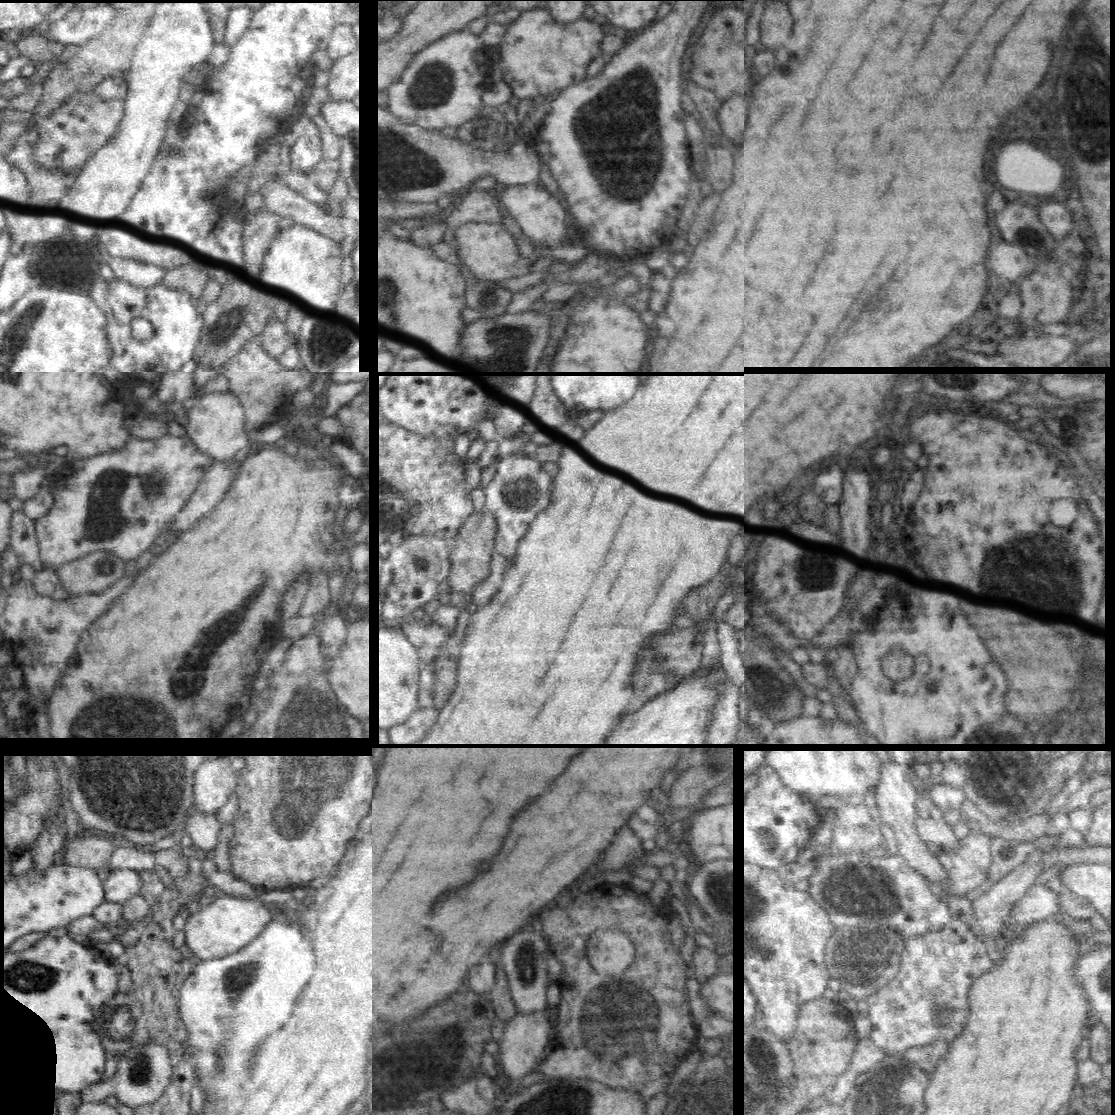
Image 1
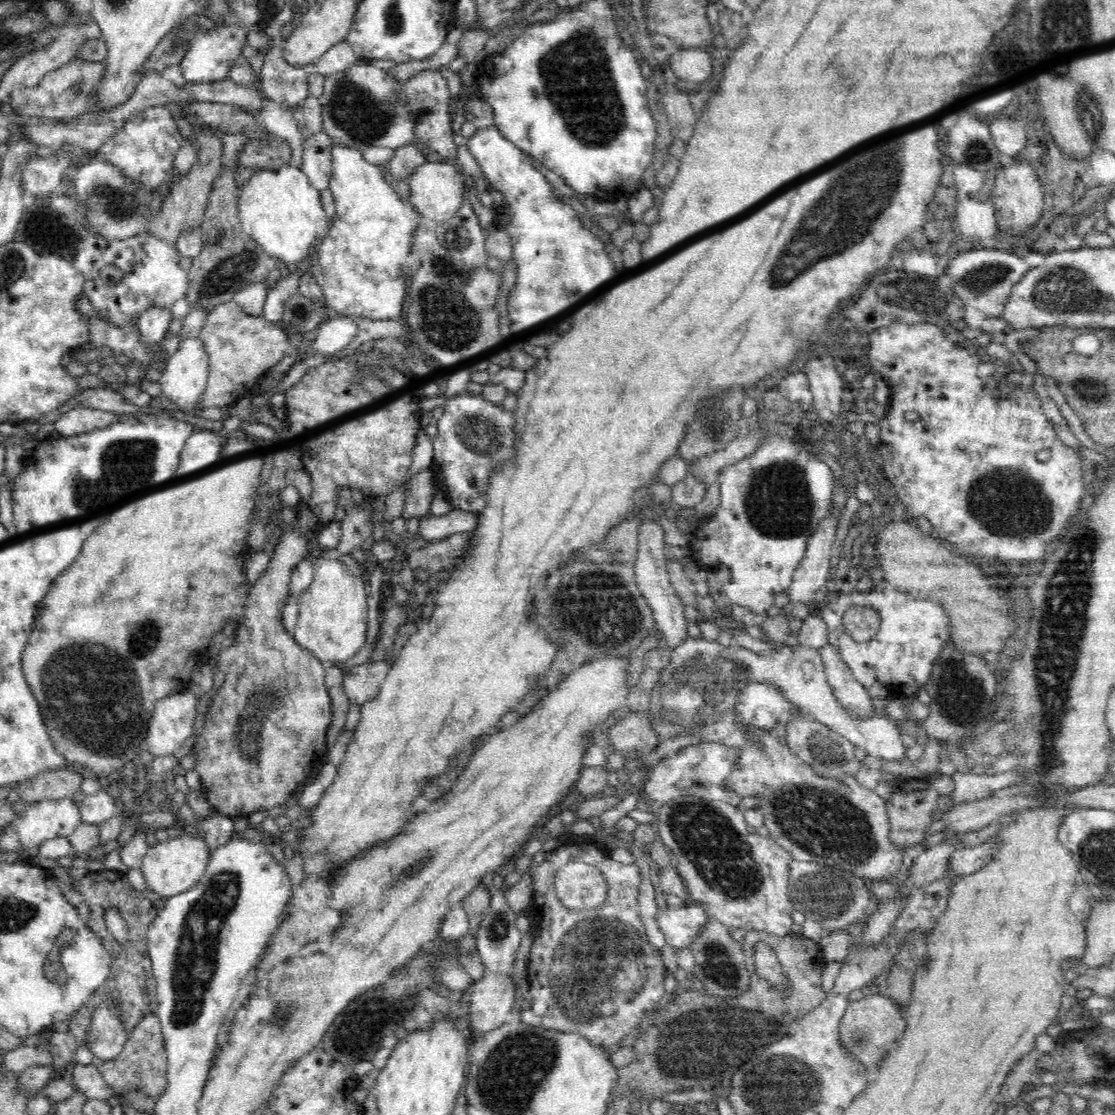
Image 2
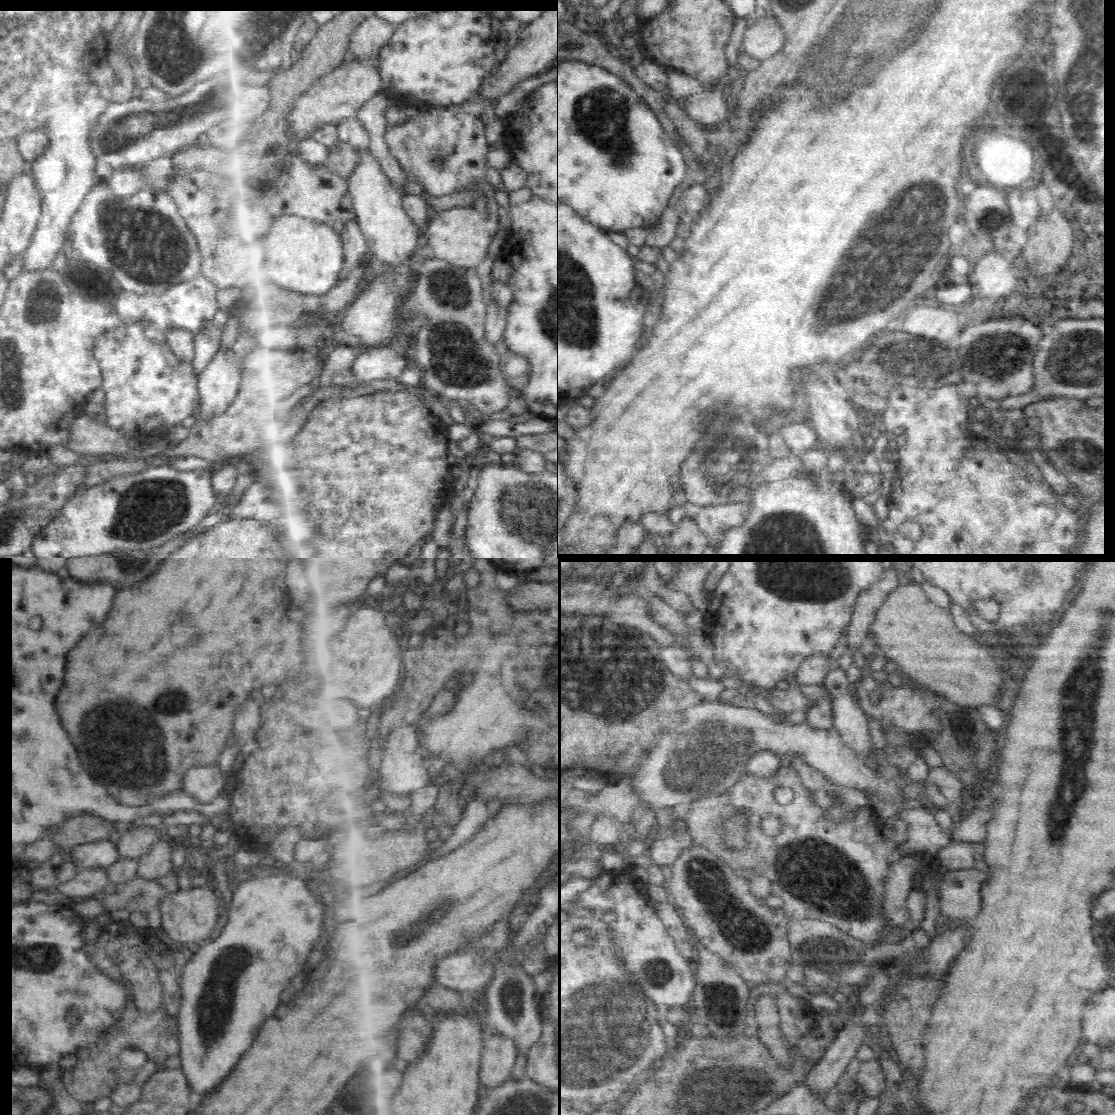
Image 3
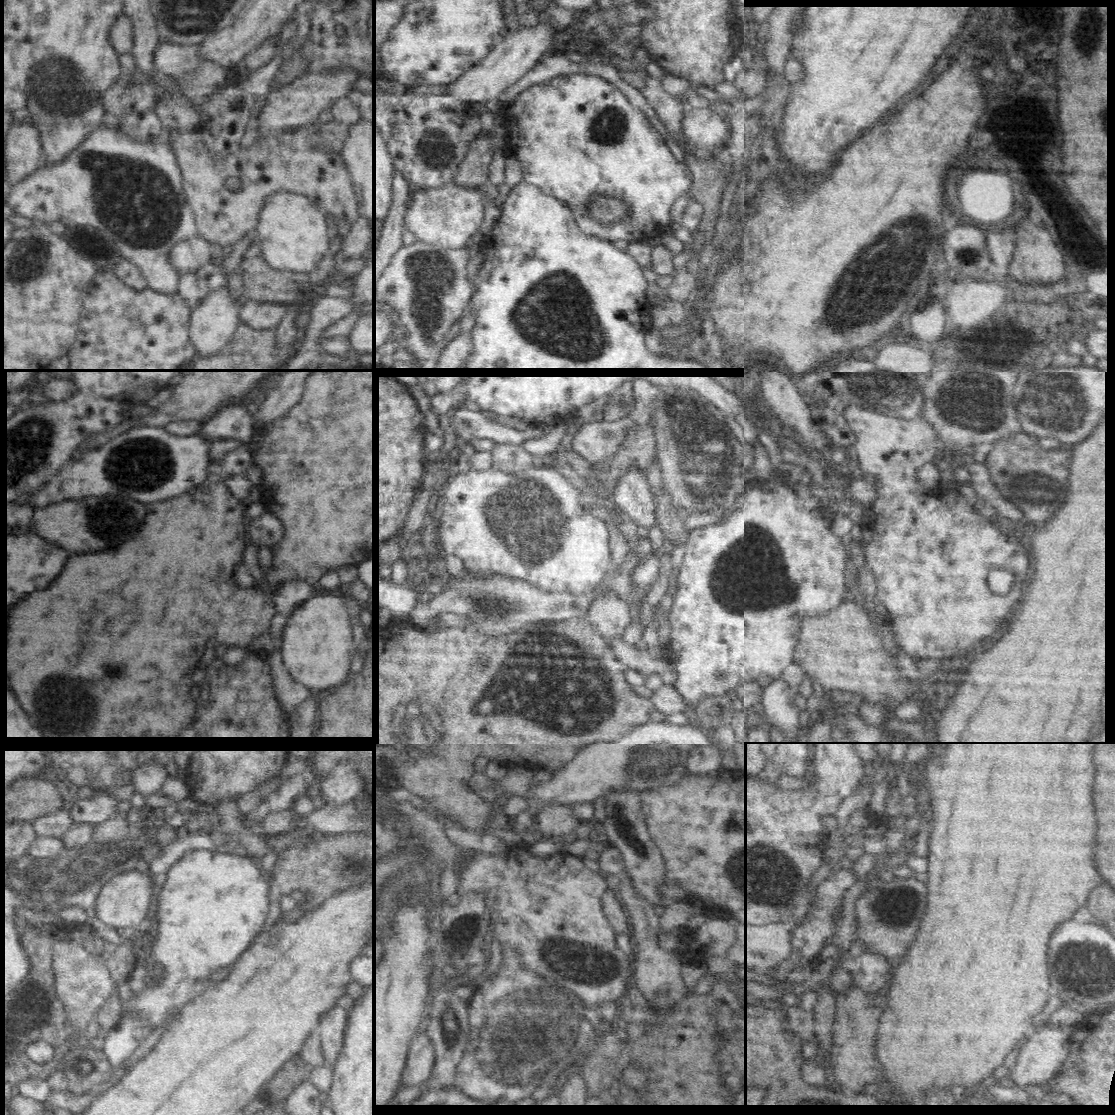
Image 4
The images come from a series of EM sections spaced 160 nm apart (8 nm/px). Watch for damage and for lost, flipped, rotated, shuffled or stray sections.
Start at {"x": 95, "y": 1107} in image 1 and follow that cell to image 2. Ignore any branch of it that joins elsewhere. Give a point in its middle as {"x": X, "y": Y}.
{"x": 24, "y": 1057}

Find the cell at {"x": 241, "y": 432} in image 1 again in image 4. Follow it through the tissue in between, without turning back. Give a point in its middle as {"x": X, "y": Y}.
{"x": 214, "y": 324}

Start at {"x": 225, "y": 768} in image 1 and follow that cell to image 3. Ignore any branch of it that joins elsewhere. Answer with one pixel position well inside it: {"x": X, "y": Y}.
{"x": 205, "y": 784}

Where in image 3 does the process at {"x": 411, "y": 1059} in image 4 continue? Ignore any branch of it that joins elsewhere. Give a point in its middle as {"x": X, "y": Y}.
{"x": 499, "y": 1057}

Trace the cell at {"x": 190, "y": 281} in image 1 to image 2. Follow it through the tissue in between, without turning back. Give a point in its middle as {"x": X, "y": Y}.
{"x": 185, "y": 210}

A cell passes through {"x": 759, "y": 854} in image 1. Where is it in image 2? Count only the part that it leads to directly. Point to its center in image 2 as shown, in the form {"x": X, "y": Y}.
{"x": 701, "y": 771}

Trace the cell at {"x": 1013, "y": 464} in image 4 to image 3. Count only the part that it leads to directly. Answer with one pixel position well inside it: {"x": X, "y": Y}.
{"x": 1076, "y": 439}

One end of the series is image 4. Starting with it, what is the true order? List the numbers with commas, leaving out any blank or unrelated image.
4, 3, 2, 1

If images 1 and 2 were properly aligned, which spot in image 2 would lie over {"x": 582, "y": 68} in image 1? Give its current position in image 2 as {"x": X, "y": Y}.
{"x": 541, "y": 7}

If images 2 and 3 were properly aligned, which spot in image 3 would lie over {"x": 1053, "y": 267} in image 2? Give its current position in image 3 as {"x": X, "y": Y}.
{"x": 1076, "y": 333}

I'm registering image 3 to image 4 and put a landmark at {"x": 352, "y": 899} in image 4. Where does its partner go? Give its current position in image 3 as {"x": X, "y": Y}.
{"x": 410, "y": 898}

